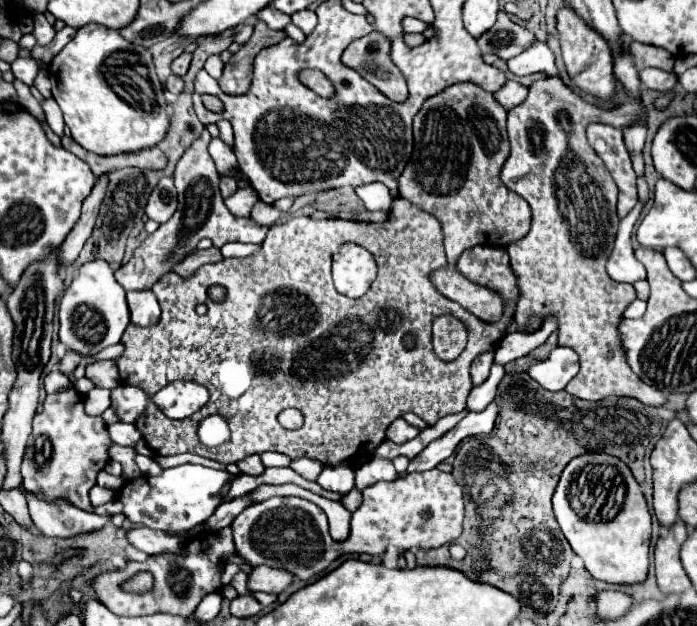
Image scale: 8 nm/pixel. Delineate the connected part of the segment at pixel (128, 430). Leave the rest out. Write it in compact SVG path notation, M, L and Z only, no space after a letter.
M115 423L115 425L107 425L107 429L109 429L109 437L113 437L113 443L117 443L117 445L133 447L141 439L141 433L137 431L135 425Z

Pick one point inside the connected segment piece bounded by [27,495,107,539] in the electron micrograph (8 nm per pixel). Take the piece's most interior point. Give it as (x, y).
(63, 520)

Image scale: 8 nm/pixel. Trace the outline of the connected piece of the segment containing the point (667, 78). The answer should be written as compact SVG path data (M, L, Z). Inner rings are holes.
M643 69L639 77L643 87L651 91L671 91L677 85L677 75L665 73L661 69Z

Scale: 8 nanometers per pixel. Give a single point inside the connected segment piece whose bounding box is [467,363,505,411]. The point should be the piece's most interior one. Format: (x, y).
(483, 394)

